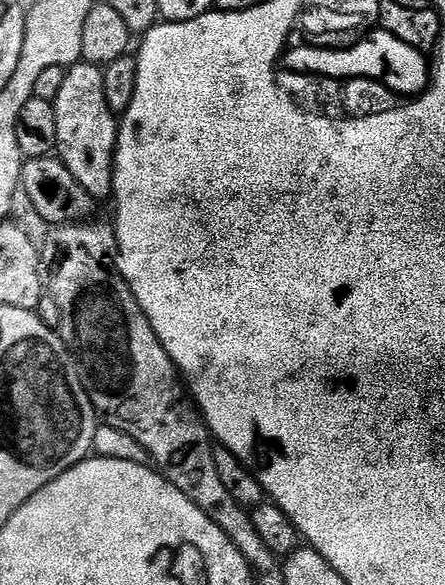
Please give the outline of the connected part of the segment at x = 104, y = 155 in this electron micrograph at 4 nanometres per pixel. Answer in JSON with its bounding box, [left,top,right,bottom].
[53,62,119,202]

